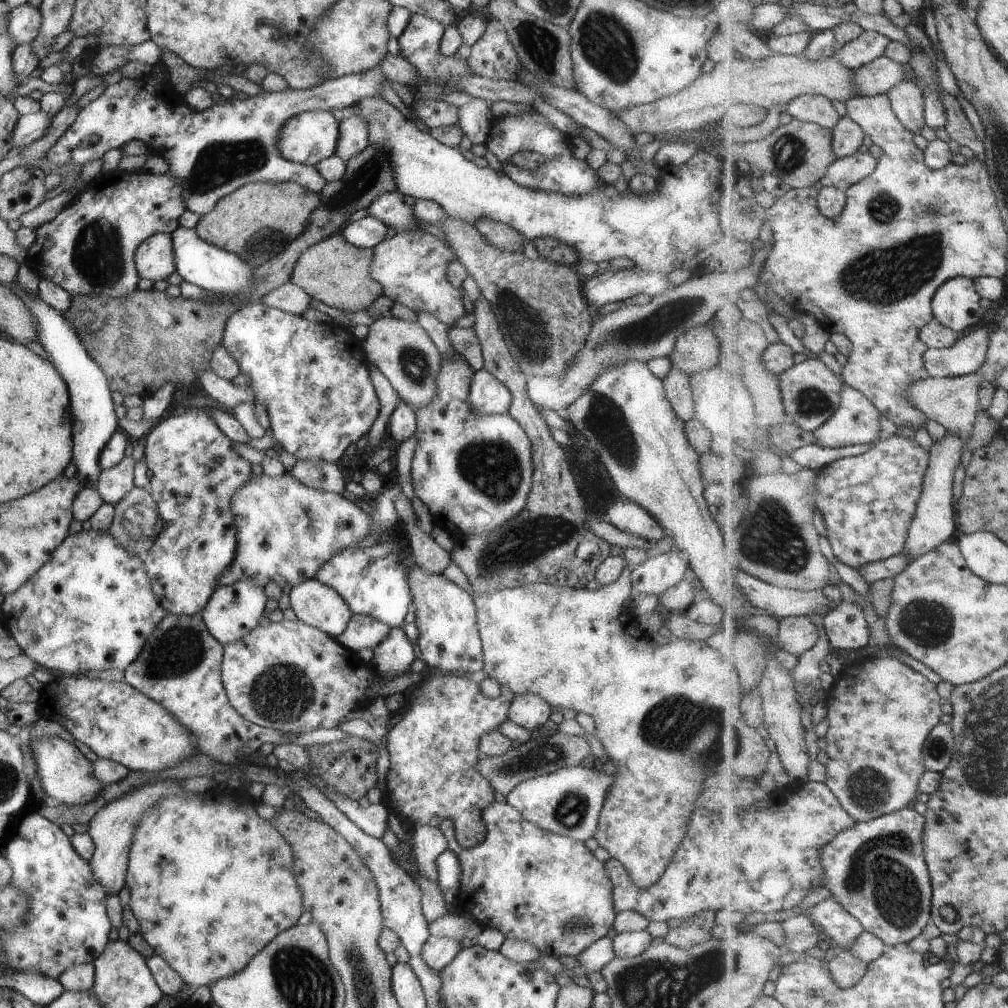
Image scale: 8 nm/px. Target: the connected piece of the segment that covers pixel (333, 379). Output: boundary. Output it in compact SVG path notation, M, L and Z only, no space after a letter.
M254 301L227 318L220 344L239 365L239 373L249 378L249 386L255 392L253 403L265 404L273 438L295 461L336 462L351 442L356 443L369 431L378 416L380 406L369 379L368 363L359 341L348 328L332 323L308 322L300 315Z

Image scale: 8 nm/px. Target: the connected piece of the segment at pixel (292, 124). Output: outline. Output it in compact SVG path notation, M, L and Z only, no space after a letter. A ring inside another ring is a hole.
M323 110L304 111L291 116L284 126L281 126L277 148L279 148L279 154L287 161L314 166L317 162L333 155L337 136L339 136L338 122L330 112Z

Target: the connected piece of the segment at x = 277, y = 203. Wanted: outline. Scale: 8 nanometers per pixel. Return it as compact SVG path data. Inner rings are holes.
M249 182L219 198L213 209L199 218L194 230L197 237L204 242L231 252L251 266L257 267L281 252L293 238L297 238L307 228L307 218L319 206L319 202L320 195L295 182Z

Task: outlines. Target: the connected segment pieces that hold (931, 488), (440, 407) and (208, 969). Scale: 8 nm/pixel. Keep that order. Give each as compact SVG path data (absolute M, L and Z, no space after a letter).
M951 434L941 438L941 442L934 442L930 447L930 466L923 484L922 498L919 500L918 510L915 512L914 522L911 524L910 534L903 554L909 562L937 550L947 541L956 539L959 534L957 526L957 512L954 501L955 470L959 468L963 458L963 438L959 434Z
M455 354L453 360L441 360L435 378L437 394L427 406L414 410L416 428L412 435L417 442L411 456L413 495L426 504L434 520L444 520L446 530L460 532L463 538L487 534L499 524L515 518L527 501L534 470L529 438L513 418L507 413L475 416L467 410L466 394L473 373L461 355Z
M221 785L215 789L212 787L202 794L191 794L191 792L183 792L180 789L177 794L163 796L151 808L143 810L143 814L139 816L139 822L135 824L131 846L127 852L127 869L124 879L124 886L129 890L129 909L137 920L139 933L143 936L144 942L147 942L153 950L154 955L164 960L191 989L201 986L209 987L213 982L243 970L247 962L250 962L259 950L263 950L267 942L271 942L279 932L297 924L301 915L303 898L301 898L301 890L295 880L291 846L289 842L285 842L285 838L279 834L279 830L270 821L263 820L255 812L257 803L243 788L227 792L225 786Z

